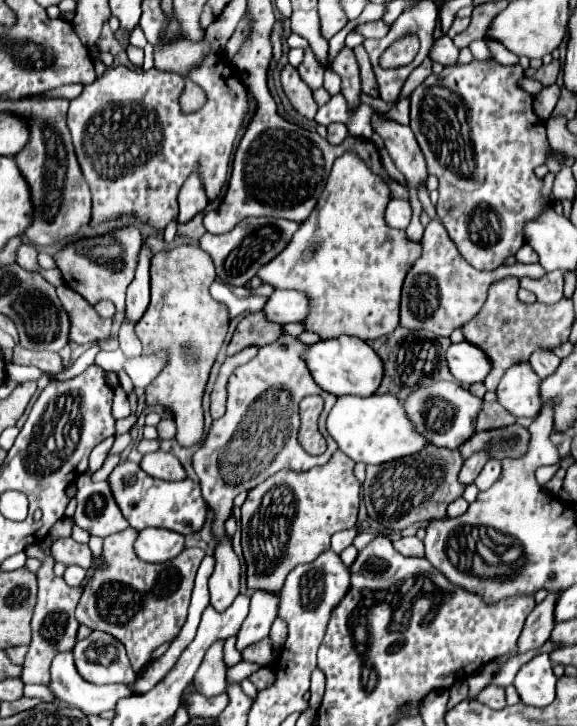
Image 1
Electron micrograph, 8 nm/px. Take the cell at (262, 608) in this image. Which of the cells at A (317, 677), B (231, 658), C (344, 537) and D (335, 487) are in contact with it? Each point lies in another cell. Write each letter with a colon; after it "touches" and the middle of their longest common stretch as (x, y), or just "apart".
A: apart
B: touches (235, 645)
C: apart
D: touches (266, 591)

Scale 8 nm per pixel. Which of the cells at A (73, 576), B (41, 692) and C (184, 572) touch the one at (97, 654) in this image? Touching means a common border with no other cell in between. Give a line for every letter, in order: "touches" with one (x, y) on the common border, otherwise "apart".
A: apart
B: apart
C: touches (122, 645)

